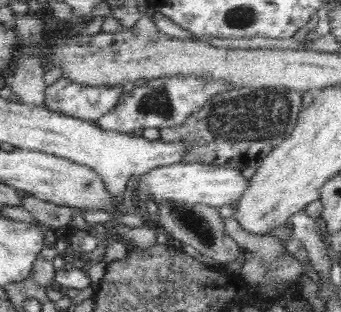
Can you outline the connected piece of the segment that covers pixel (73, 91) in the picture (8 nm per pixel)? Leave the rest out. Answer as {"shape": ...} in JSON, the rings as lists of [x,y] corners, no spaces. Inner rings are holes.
{"shape":[[[61,76],[44,90],[43,104],[70,117],[97,120],[118,105],[122,93],[122,84],[84,85]]]}

